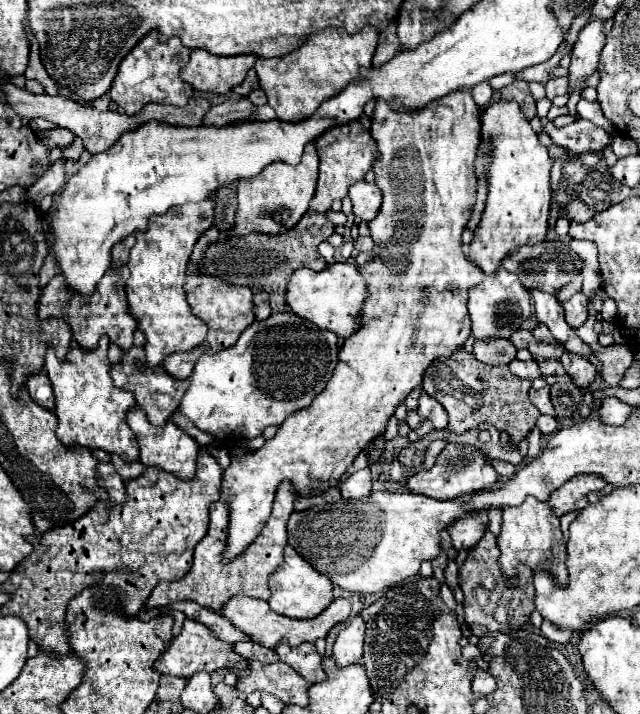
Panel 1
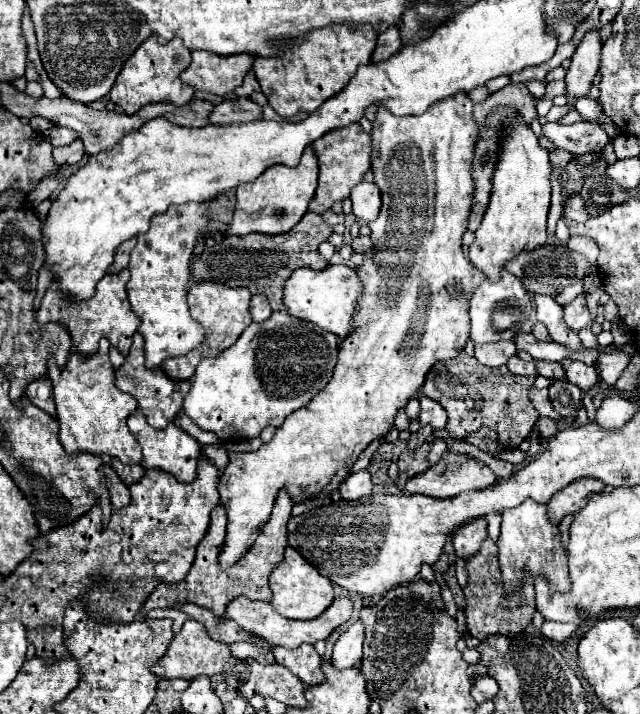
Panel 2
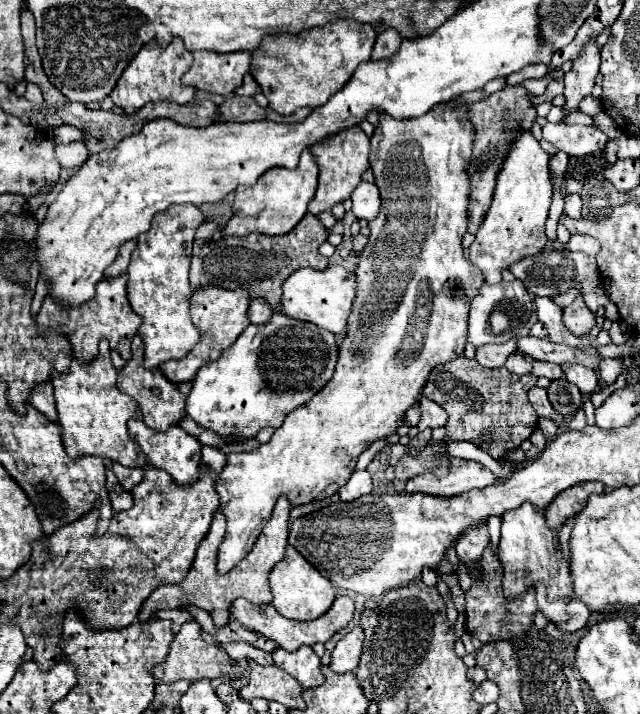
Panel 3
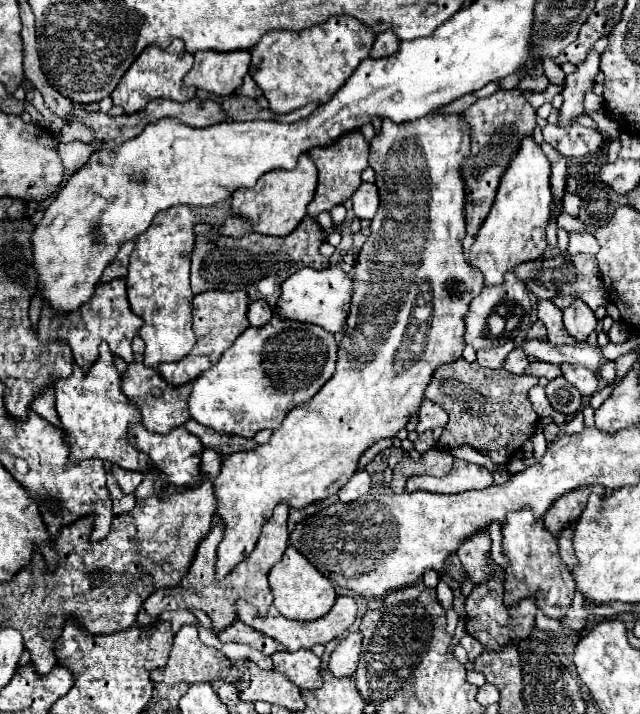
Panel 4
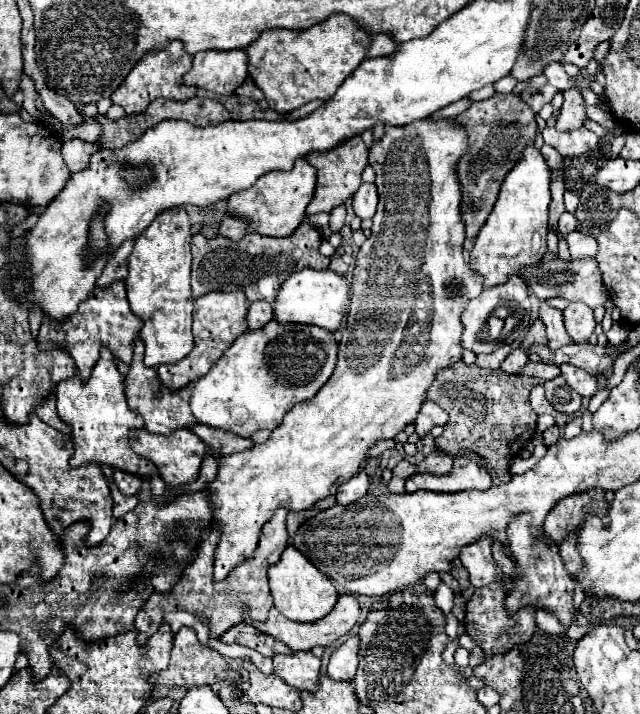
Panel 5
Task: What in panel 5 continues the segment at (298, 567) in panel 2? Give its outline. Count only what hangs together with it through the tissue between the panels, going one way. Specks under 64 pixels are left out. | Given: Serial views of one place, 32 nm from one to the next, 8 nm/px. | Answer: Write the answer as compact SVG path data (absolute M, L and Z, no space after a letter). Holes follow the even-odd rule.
M287 546L280 562L268 570L268 580L270 592L274 596L274 606L286 618L296 622L316 622L324 618L338 600L336 586L324 574L320 574L320 570L316 570L294 546Z

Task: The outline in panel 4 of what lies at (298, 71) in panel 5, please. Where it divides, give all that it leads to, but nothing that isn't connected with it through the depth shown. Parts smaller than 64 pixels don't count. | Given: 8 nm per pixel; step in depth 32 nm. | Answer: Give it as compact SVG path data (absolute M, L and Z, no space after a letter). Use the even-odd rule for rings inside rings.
M332 16L328 22L324 22L320 26L312 26L308 30L304 30L304 32L298 32L298 34L288 32L288 30L268 32L250 50L250 54L252 54L250 76L262 88L262 92L264 92L268 104L270 104L270 110L276 112L276 114L290 114L292 110L302 108L302 106L306 106L310 102L324 104L352 76L356 66L370 56L374 38L376 38L376 34L368 26L364 26L362 22L352 18L352 16Z

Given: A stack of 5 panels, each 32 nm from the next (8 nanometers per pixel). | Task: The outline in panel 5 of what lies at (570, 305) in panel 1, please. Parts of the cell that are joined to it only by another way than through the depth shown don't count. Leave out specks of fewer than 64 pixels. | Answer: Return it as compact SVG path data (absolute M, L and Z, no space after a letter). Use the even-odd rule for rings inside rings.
M570 302L568 304L568 308L564 310L564 324L566 324L566 330L572 336L572 340L578 344L588 342L590 334L596 328L594 314L584 302Z

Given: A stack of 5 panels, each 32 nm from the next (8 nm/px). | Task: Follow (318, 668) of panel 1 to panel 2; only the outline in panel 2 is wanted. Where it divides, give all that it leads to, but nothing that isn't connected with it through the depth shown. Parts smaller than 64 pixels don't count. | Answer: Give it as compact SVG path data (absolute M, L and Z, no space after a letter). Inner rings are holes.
M302 644L300 648L294 648L294 650L276 646L272 650L276 656L276 662L284 664L288 670L292 670L292 674L296 674L308 686L324 682L324 672L320 668L322 658L318 656L318 652L314 650L312 644Z

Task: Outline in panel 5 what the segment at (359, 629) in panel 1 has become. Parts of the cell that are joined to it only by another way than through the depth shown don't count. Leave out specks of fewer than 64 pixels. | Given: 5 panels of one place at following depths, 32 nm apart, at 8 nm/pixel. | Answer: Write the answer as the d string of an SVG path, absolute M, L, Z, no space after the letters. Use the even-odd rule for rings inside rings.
M350 636L342 646L338 646L328 662L328 676L334 680L352 680L358 668L360 638Z

